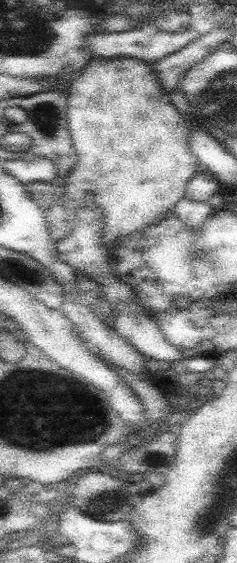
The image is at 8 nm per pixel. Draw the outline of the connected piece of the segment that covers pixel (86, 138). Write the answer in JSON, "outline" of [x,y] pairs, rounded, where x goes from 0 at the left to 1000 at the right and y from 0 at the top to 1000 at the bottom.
{"outline":[[[392,101],[354,121],[346,137],[283,160],[291,236],[325,275],[321,293],[287,309],[253,348],[308,396],[316,378],[388,355],[426,371],[435,433],[468,460],[489,462],[485,435],[523,421],[654,398],[781,348],[789,329],[840,300],[840,282],[802,265],[793,238],[827,213],[785,215],[726,185],[705,158],[650,130],[646,112],[565,101]]]}

